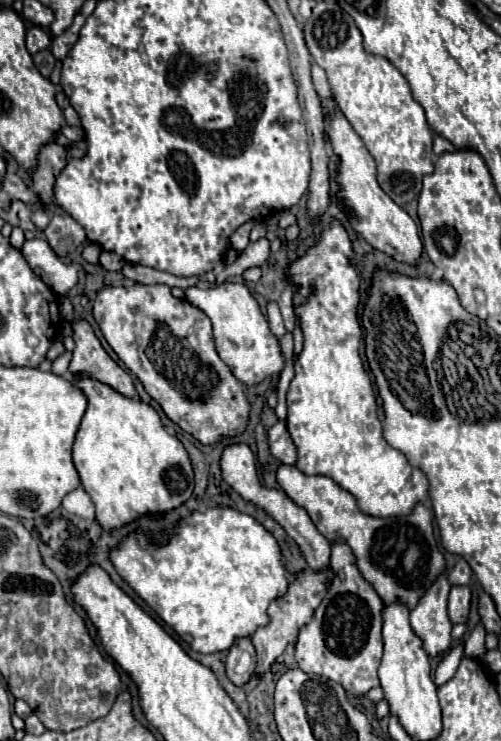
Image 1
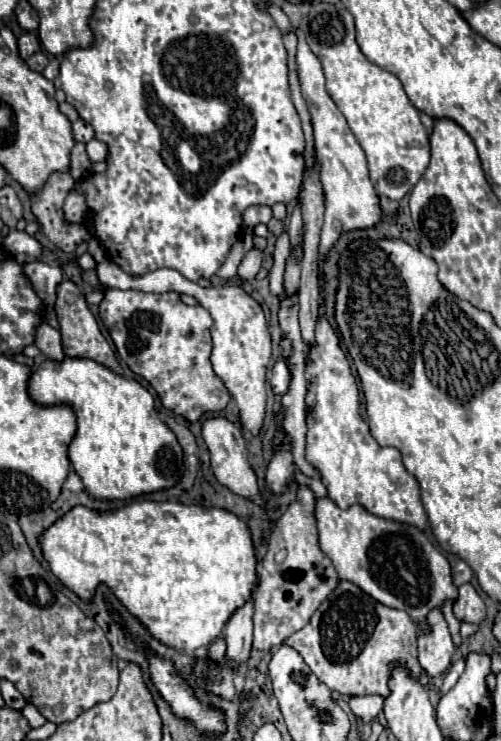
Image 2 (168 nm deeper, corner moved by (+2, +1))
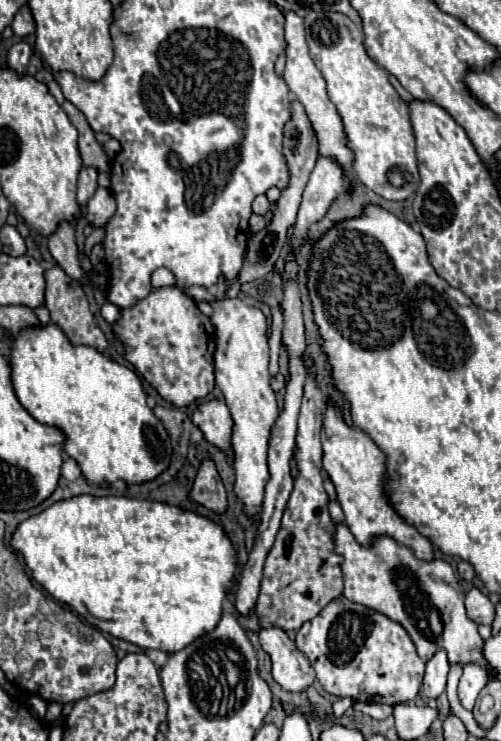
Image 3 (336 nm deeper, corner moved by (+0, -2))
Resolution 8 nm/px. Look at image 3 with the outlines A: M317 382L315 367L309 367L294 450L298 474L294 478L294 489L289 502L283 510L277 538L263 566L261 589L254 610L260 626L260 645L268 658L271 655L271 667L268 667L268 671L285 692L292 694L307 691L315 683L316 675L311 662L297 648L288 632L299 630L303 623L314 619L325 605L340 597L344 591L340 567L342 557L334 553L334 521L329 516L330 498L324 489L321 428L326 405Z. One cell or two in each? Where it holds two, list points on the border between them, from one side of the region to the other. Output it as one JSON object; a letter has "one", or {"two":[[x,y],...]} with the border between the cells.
{"A":{"two":[[260,628],[278,627],[287,632]]}}

